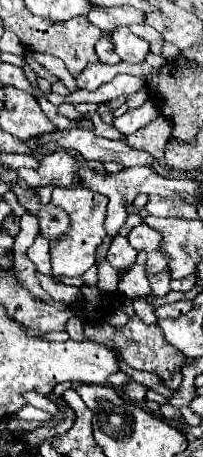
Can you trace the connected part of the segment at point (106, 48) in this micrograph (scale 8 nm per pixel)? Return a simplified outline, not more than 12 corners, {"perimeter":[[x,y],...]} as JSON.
{"perimeter":[[105,36],[95,44],[103,64],[119,64],[111,40]]}

